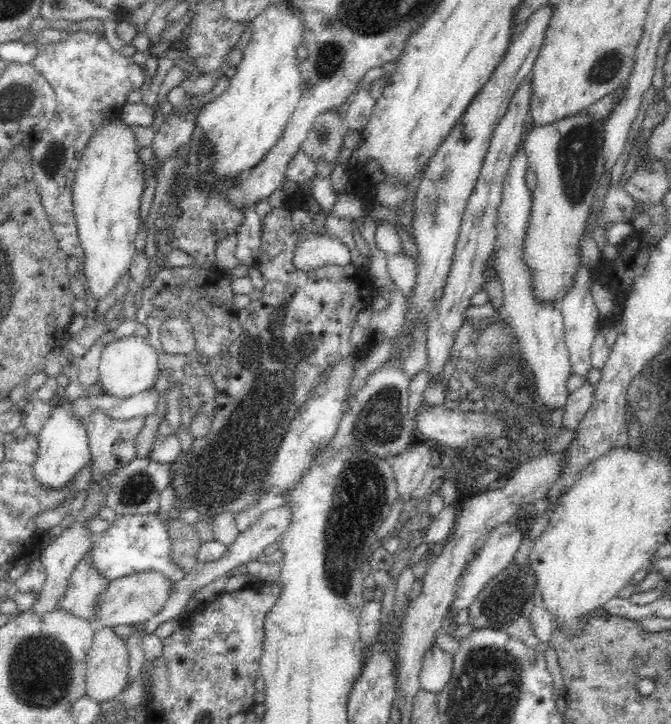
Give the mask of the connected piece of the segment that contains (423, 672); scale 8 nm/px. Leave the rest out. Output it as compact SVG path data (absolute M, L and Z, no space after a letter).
M436 646L430 647L425 652L419 674L420 688L439 693L450 682L452 670L452 654Z

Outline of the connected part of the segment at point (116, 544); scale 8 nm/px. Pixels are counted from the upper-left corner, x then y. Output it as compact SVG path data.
M158 513L117 516L112 526L96 538L91 549L94 569L109 581L143 571L160 572L179 581L186 573L170 557L171 542L168 530Z

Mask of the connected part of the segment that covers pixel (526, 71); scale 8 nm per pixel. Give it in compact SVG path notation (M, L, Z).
M546 4L539 10L536 10L527 20L524 20L514 27L514 34L512 34L512 38L510 38L506 56L502 58L503 61L500 61L500 66L492 72L488 84L478 92L470 101L468 108L458 117L458 122L454 124L450 134L447 136L446 140L442 142L442 146L438 148L438 152L432 156L432 160L429 161L425 168L424 176L421 178L421 183L413 198L414 210L411 222L413 225L413 240L418 249L415 290L414 293L407 298L408 314L406 314L406 324L404 324L404 328L400 330L400 334L396 336L396 344L394 344L394 348L392 348L392 354L390 354L388 361L400 361L400 366L402 366L403 358L413 341L411 332L418 325L426 325L426 328L428 328L428 320L431 320L433 317L434 308L436 308L437 302L440 300L444 288L446 288L445 280L447 279L453 261L461 220L466 205L468 204L468 199L477 183L481 166L483 165L483 161L486 158L490 146L490 140L492 140L494 129L498 122L500 122L501 116L507 111L509 102L511 101L512 95L516 92L516 89L526 79L526 76L531 75L533 65L542 47L544 34L546 28L548 28L548 24L550 24L553 12L554 6Z

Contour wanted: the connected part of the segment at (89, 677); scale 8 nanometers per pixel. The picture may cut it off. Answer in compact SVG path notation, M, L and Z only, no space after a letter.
M99 627L86 657L85 694L97 703L112 700L127 687L128 649L112 627Z

